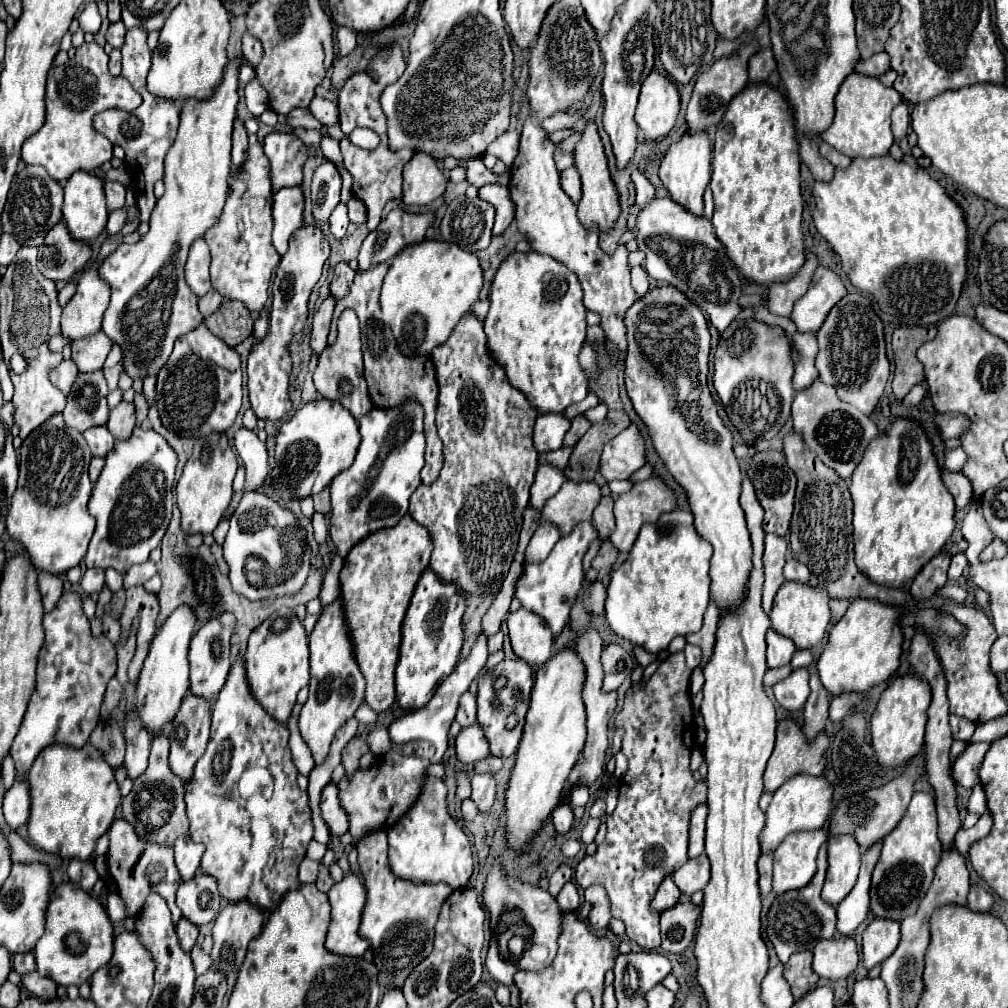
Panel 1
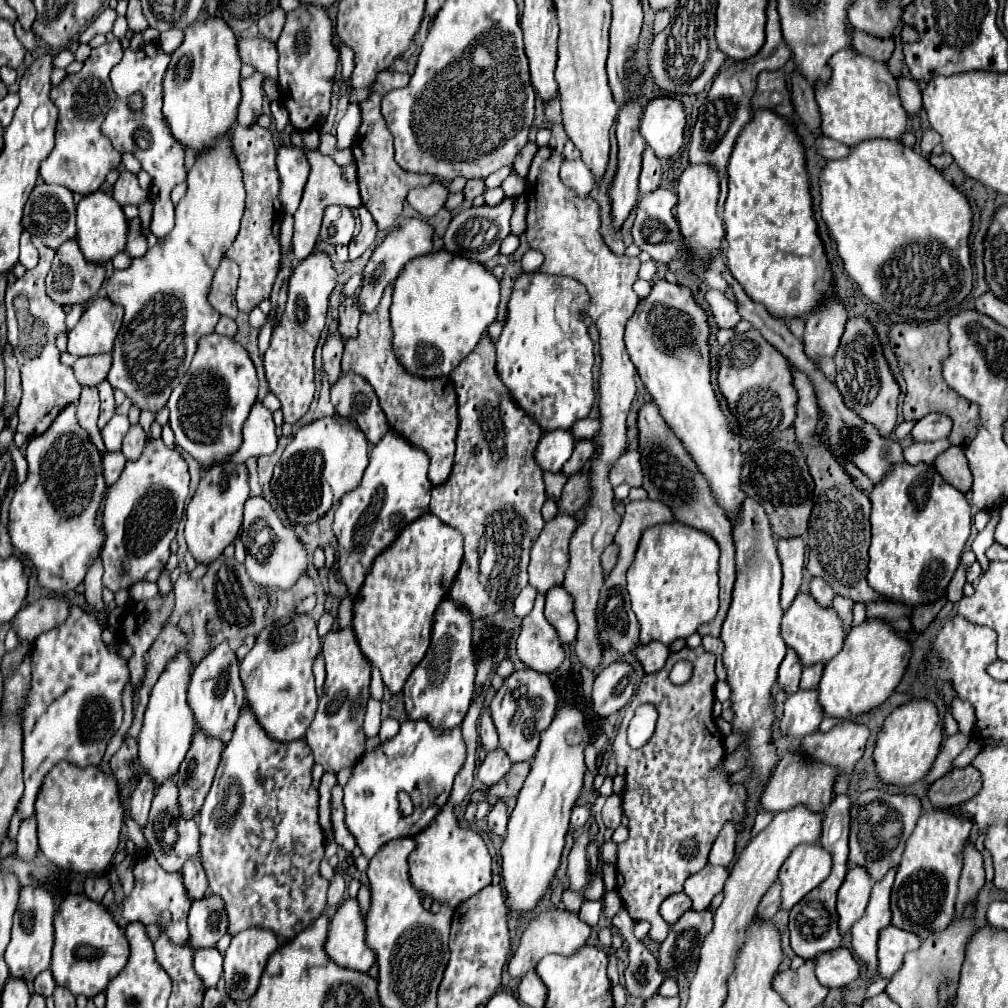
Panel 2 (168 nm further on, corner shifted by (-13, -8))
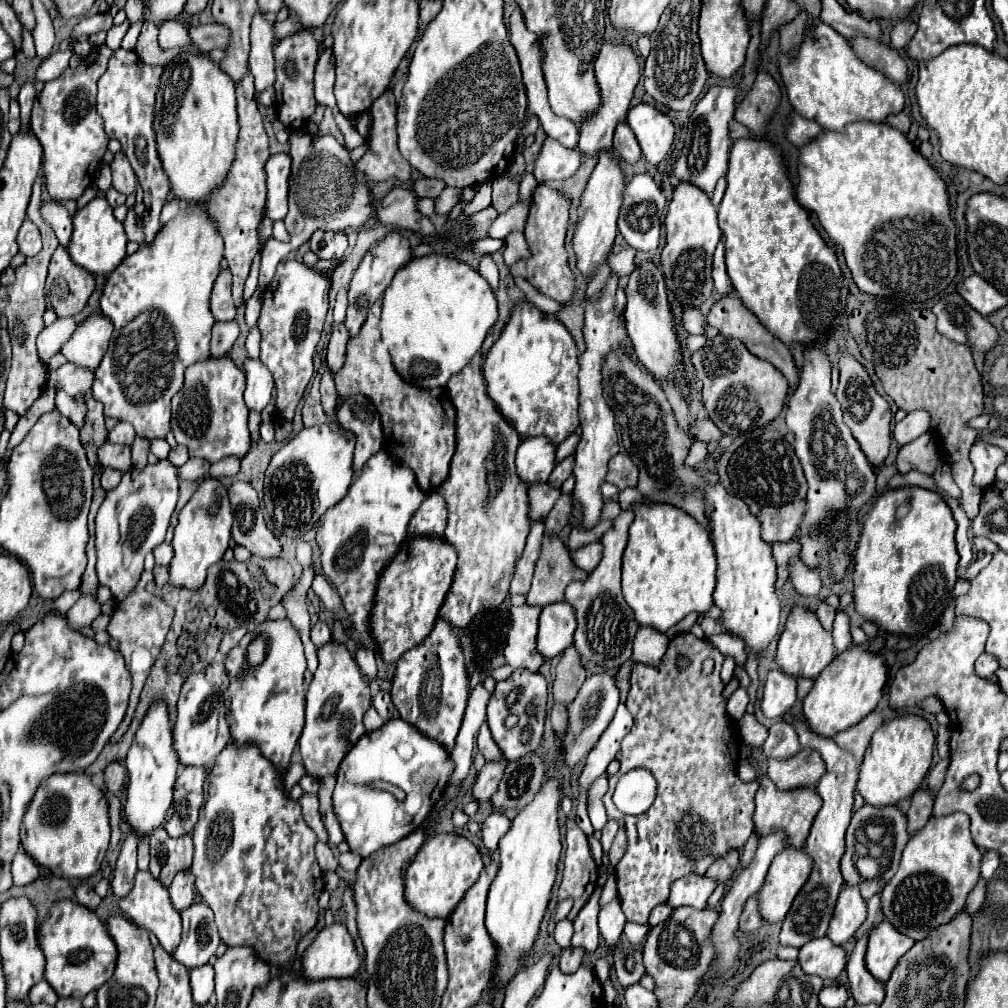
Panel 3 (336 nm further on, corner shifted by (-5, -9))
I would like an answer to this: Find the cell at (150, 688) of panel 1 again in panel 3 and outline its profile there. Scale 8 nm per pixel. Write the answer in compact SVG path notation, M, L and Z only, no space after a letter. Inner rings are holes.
M156 703L156 707L148 709L144 715L136 739L126 755L128 767L128 789L126 789L126 805L124 815L132 829L138 835L150 835L156 827L164 823L166 811L172 805L172 787L176 781L176 769L180 761L176 759L176 751L172 749L172 721L164 703Z

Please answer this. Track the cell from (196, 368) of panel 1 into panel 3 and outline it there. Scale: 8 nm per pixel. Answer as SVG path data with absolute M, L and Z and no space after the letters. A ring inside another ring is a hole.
M228 355L208 357L206 361L200 361L200 363L194 363L192 367L188 367L188 371L184 375L184 387L172 397L172 433L174 433L178 445L188 447L190 457L202 457L210 463L216 463L228 455L244 457L248 453L250 435L248 435L248 427L246 427L248 409L242 399L244 387L246 387L244 371Z

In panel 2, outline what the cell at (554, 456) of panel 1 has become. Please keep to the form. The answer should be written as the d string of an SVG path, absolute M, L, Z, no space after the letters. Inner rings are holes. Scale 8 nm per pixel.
M544 472L546 496L548 496L548 498L554 498L554 500L558 500L558 498L560 498L560 494L562 494L562 488L564 488L564 484L566 484L566 480L568 480L568 478L566 478L562 472L558 472L558 474Z

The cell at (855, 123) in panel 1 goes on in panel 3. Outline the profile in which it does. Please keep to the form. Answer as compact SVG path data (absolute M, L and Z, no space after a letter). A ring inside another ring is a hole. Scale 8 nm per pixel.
M816 23L808 31L794 61L788 61L782 53L778 53L778 61L792 107L804 119L816 119L826 131L838 131L856 121L884 123L890 115L904 109L902 89L868 67L852 45L826 23Z

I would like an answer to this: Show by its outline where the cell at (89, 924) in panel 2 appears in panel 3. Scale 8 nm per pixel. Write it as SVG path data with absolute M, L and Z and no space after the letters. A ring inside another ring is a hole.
M64 899L52 905L46 921L40 925L38 941L46 957L44 977L58 993L58 997L82 999L90 991L102 987L114 973L114 965L118 959L114 939L94 911L88 911L88 907L80 907L80 903L72 899Z

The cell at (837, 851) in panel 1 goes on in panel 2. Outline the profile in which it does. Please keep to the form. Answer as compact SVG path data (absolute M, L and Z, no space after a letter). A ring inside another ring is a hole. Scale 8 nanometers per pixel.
M850 866L838 892L838 924L842 934L848 932L864 916L872 886L874 882L868 878L868 874L864 874L864 870L860 870L860 866Z

